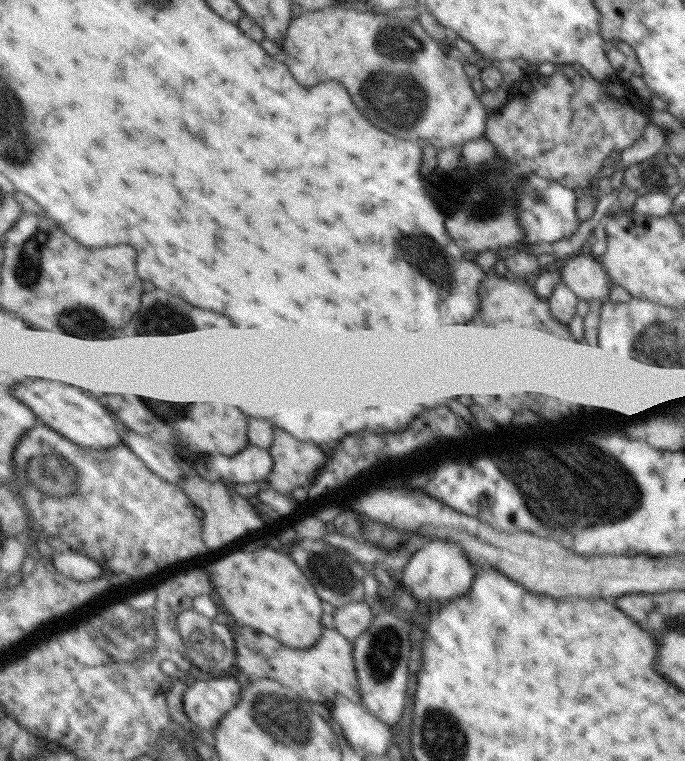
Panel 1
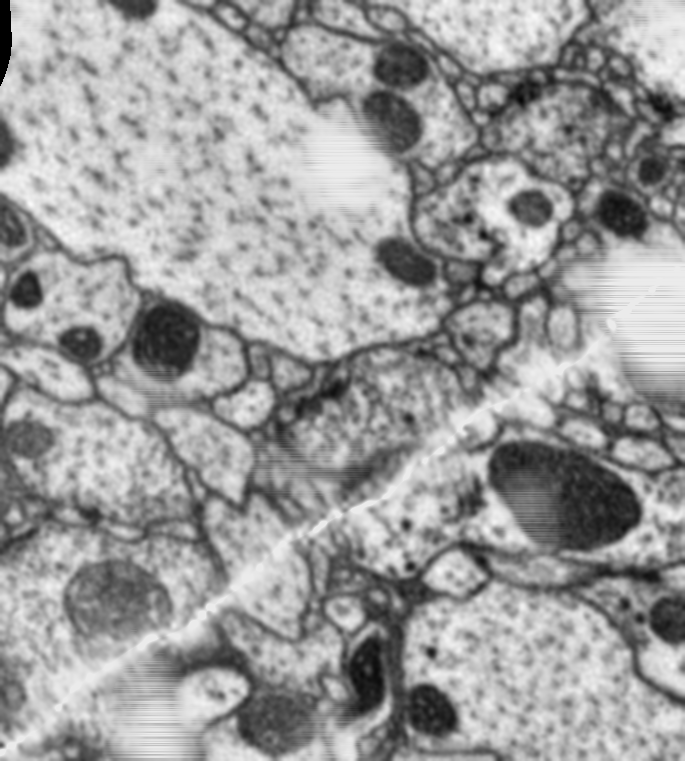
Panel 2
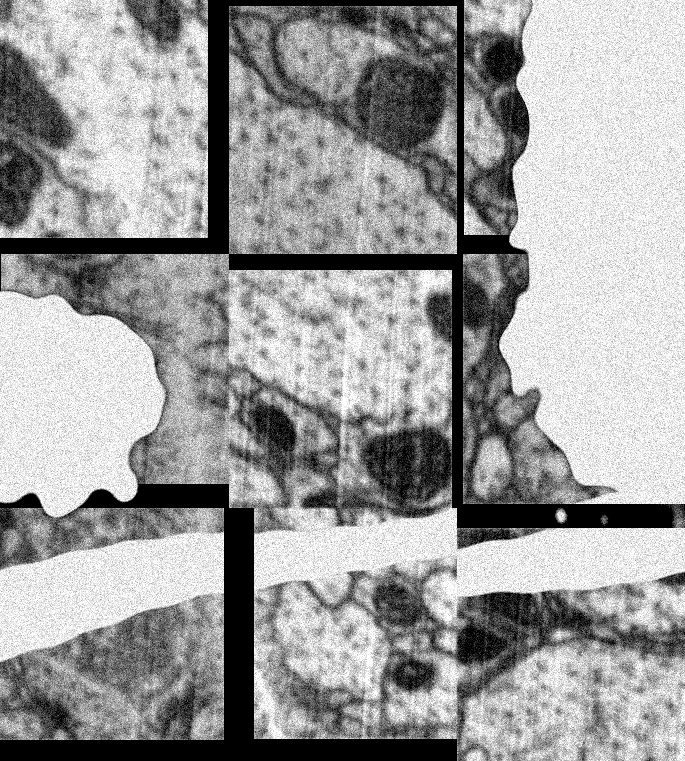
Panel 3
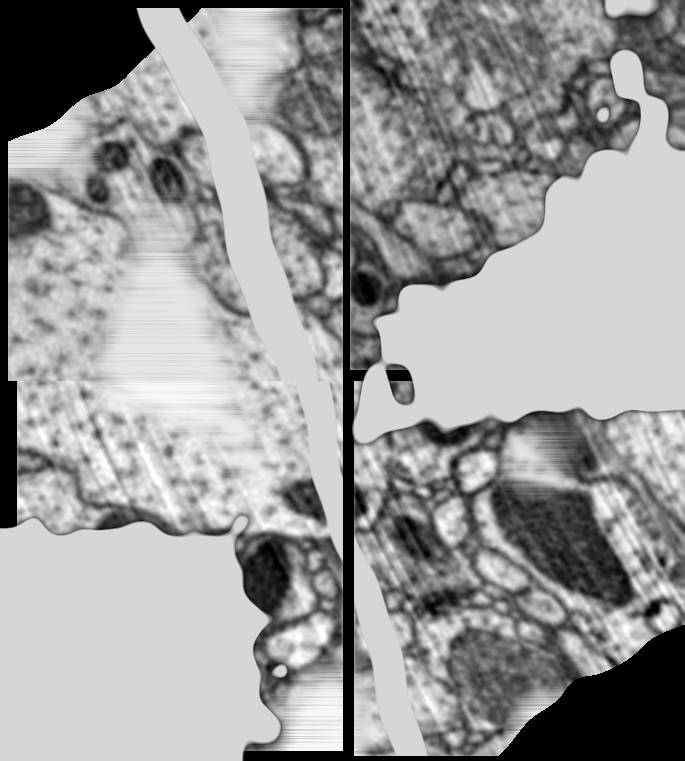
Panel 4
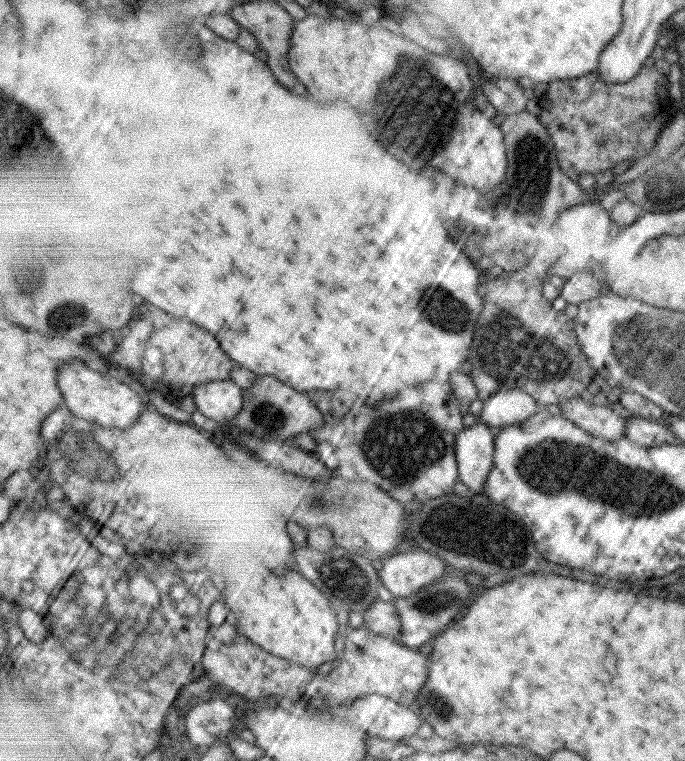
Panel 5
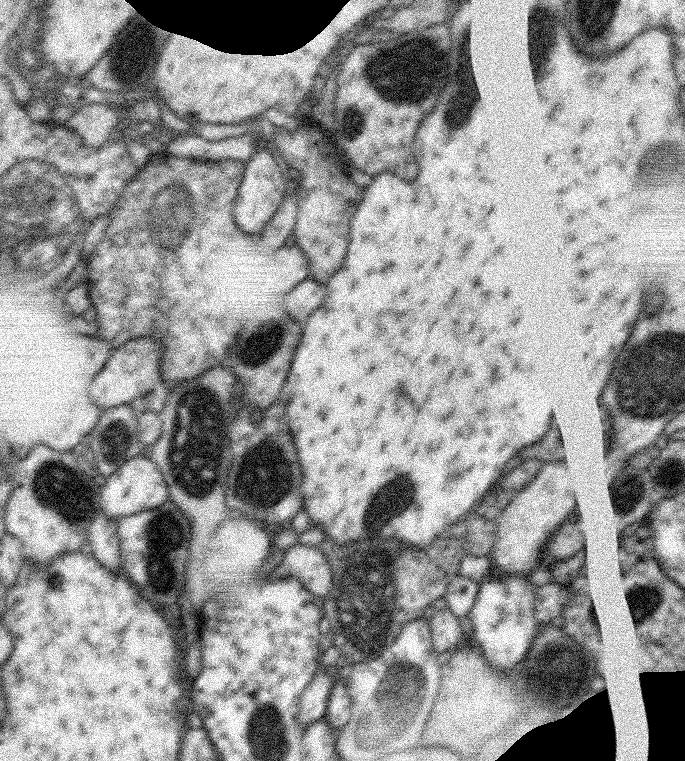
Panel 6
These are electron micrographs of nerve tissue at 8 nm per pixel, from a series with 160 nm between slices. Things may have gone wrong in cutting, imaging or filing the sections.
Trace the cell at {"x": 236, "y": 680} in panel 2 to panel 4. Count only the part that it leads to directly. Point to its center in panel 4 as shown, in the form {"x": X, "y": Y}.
{"x": 606, "y": 99}

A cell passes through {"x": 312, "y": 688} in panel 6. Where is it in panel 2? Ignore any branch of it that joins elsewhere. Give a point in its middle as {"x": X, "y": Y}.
{"x": 530, "y": 407}

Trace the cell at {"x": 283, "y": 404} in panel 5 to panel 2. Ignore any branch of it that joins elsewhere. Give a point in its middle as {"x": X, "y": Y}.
{"x": 287, "y": 374}

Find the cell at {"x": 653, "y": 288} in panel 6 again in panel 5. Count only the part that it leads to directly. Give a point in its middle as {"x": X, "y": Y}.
{"x": 267, "y": 21}

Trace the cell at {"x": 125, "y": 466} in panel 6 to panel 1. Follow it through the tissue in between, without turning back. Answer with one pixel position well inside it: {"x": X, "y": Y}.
{"x": 439, "y": 572}

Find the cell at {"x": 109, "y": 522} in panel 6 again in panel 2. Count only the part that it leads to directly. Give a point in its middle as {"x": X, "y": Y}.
{"x": 347, "y": 613}

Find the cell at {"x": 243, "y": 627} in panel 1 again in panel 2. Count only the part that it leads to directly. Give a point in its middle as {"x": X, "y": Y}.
{"x": 297, "y": 666}

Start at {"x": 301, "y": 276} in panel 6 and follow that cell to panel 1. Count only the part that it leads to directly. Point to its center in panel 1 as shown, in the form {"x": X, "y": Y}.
{"x": 253, "y": 465}

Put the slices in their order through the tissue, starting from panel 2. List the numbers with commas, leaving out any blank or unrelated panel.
2, 1, 4, 5, 3, 6

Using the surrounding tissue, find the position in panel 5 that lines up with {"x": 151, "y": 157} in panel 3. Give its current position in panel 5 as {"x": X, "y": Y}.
{"x": 166, "y": 186}

